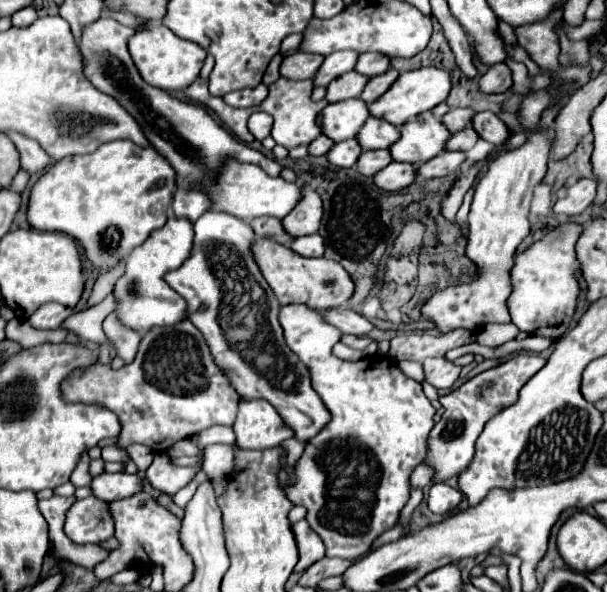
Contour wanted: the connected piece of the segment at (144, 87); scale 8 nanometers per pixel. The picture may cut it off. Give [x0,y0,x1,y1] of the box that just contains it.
[80,17,282,185]

